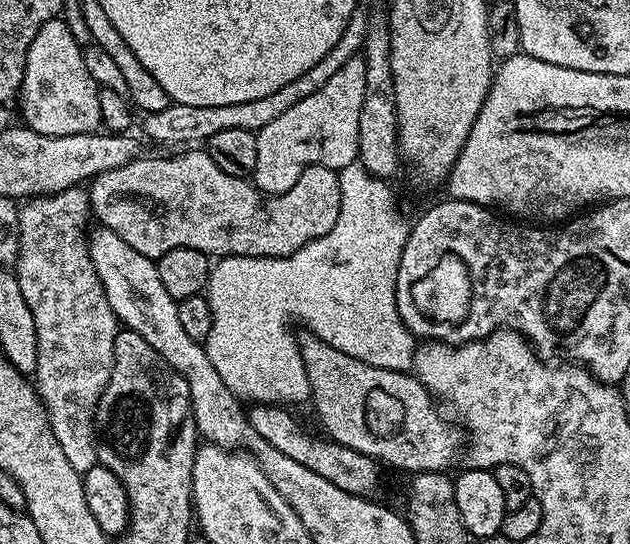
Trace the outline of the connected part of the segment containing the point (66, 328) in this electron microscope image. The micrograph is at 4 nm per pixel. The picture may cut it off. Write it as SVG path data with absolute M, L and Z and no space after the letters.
M81 185L70 186L59 194L31 197L25 205L18 212L16 273L20 292L24 292L24 304L28 304L36 324L38 363L33 377L38 378L38 396L46 406L46 414L50 417L52 432L56 432L60 449L64 451L68 464L82 475L88 472L88 468L99 465L94 416L112 372L120 323L112 312L112 304L108 304L108 296L104 296L100 276L96 276L96 268L90 259L86 231L86 221L92 218L89 193Z

